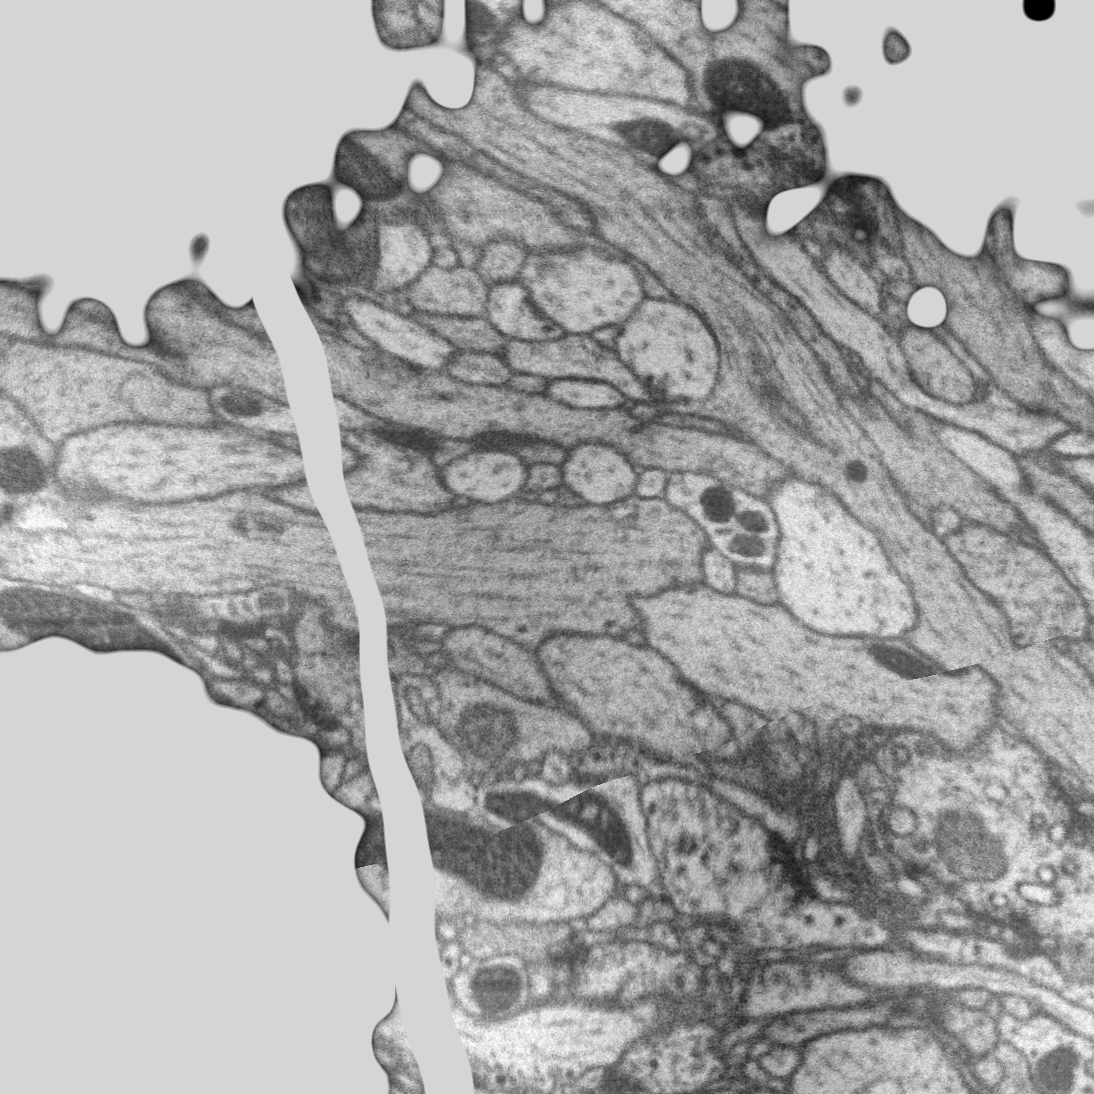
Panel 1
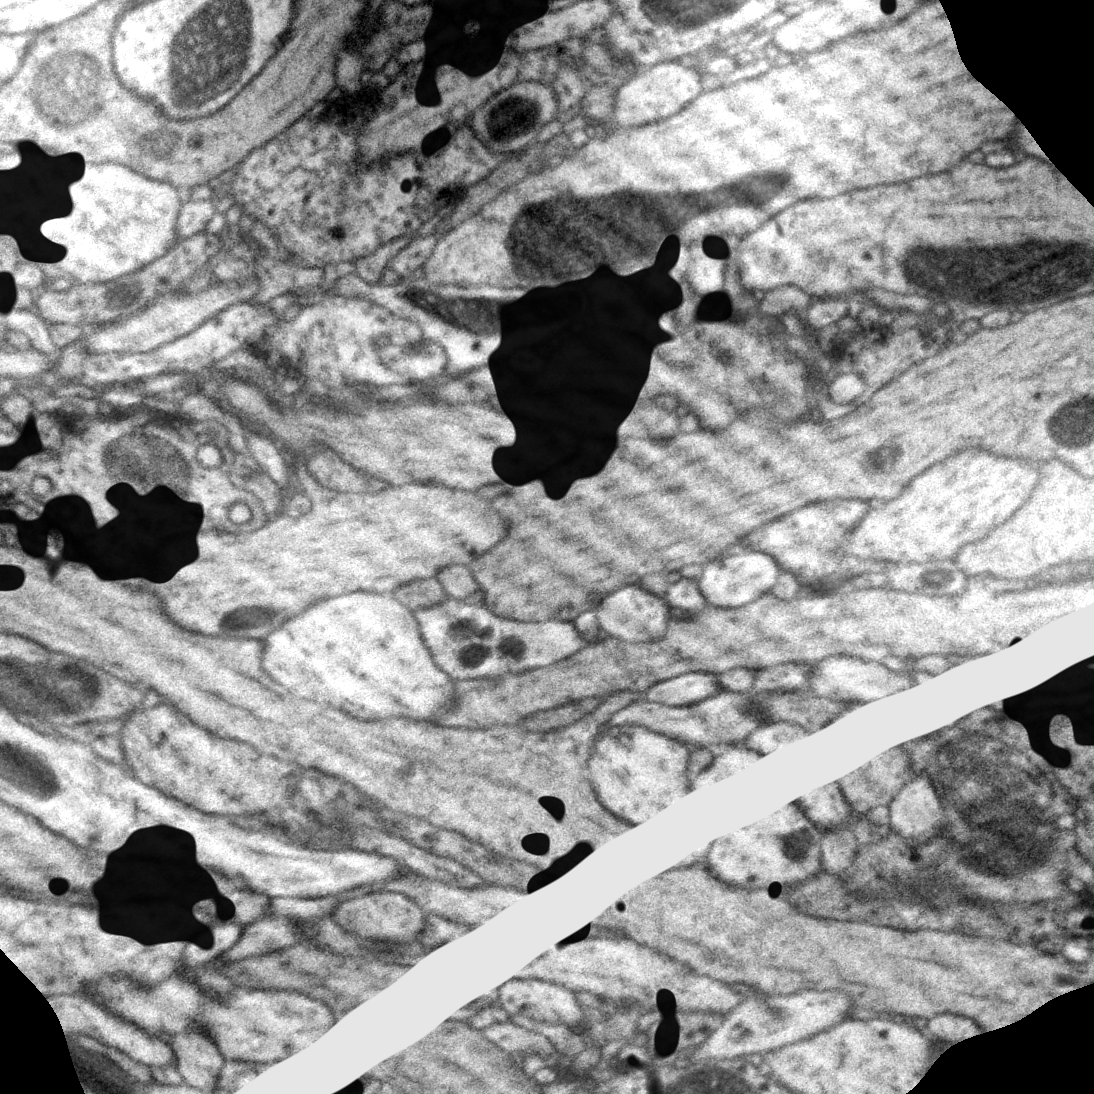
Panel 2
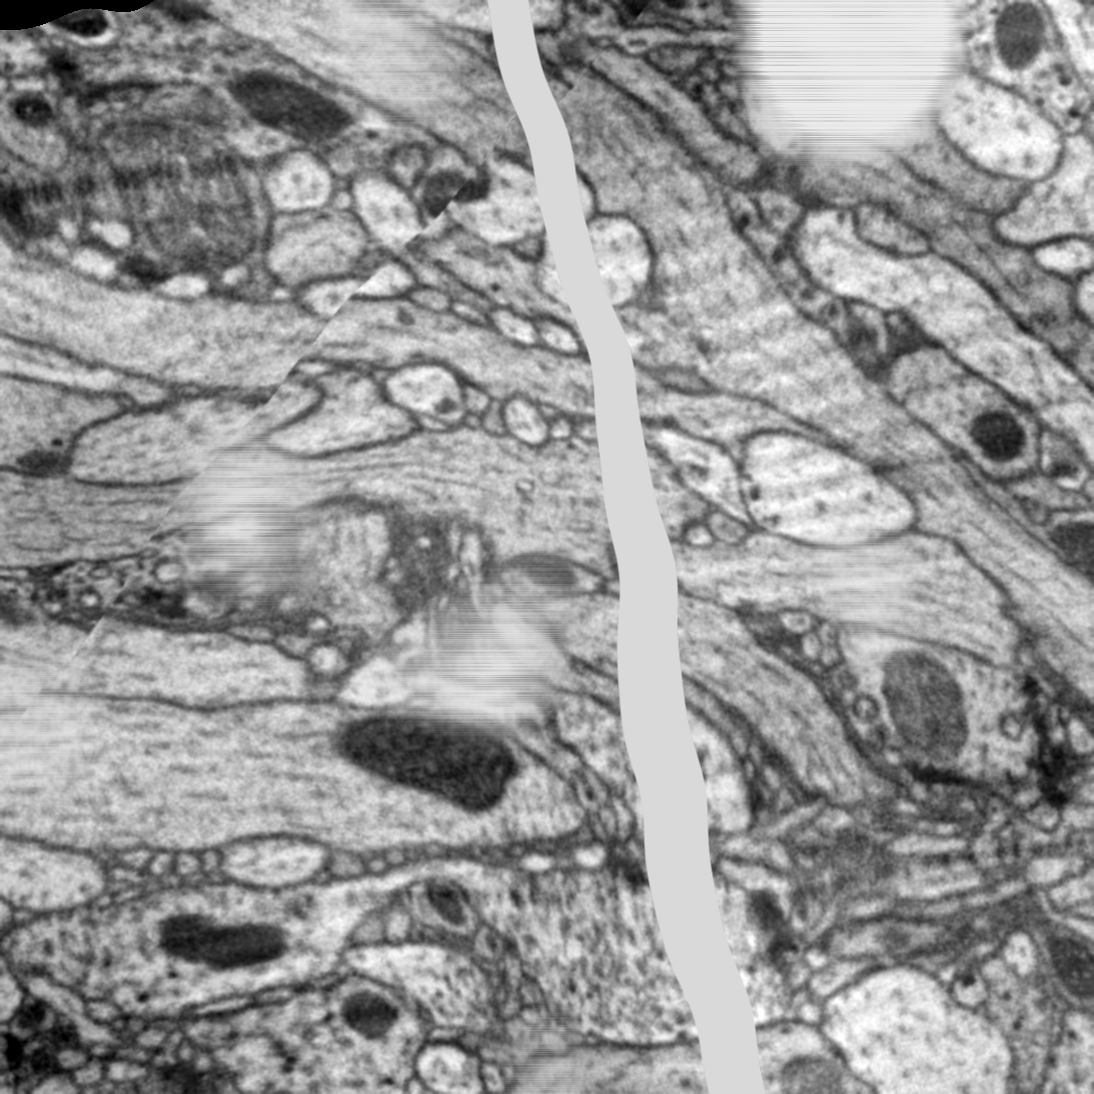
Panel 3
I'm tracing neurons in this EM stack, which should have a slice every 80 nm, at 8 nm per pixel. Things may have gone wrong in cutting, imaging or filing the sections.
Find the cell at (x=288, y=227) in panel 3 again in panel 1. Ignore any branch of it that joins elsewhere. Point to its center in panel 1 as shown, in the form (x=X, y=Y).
(x=460, y=292)

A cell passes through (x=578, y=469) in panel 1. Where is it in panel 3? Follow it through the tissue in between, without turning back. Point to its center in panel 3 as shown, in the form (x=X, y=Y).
(x=522, y=419)

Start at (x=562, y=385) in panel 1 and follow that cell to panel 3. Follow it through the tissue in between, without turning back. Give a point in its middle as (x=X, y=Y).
(x=518, y=329)

